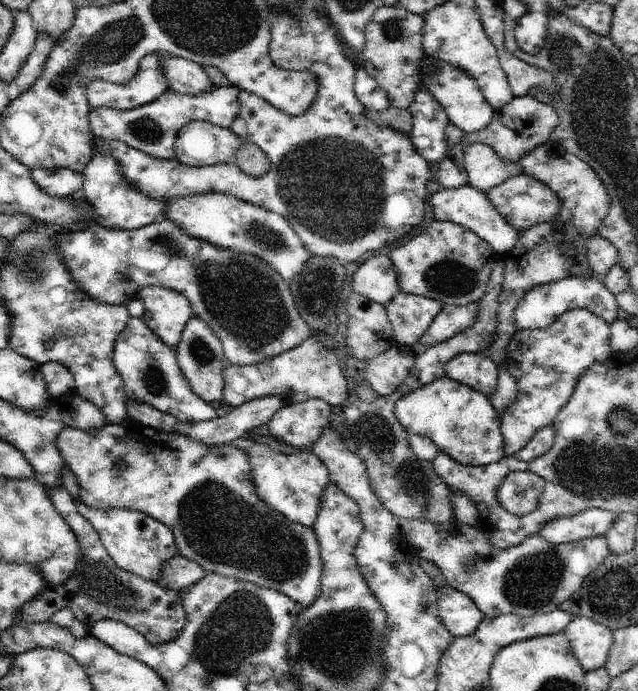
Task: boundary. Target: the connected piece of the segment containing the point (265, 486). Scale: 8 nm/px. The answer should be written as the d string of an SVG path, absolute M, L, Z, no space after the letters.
M255 444L245 450L248 456L251 480L255 485L255 494L272 510L276 510L292 523L312 527L316 521L322 492L330 483L326 464L311 452L281 454L266 444Z

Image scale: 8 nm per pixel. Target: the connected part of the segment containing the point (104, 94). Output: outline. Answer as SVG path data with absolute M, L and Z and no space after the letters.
M147 55L140 64L138 73L126 85L108 84L106 80L94 79L86 86L87 105L91 109L105 107L130 111L152 103L169 88L161 64L168 55Z

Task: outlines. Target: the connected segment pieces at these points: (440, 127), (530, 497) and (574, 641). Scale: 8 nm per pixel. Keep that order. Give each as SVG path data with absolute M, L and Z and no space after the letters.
M422 80L414 101L407 110L413 117L409 138L414 149L428 163L440 164L450 148L446 137L449 119Z
M514 471L508 474L497 489L497 502L511 514L528 515L536 509L545 483L535 473Z
M576 616L563 632L585 672L605 667L613 644L612 630L590 618Z

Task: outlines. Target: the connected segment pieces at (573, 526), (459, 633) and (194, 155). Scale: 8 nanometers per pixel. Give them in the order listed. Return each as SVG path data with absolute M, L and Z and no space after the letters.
M597 507L586 508L576 515L553 519L536 535L550 543L572 543L606 535L618 518L618 513Z
M449 585L437 590L437 610L444 627L456 638L473 634L484 614L478 606L461 591Z
M193 121L181 128L175 143L176 159L190 167L234 162L244 140L228 128Z

